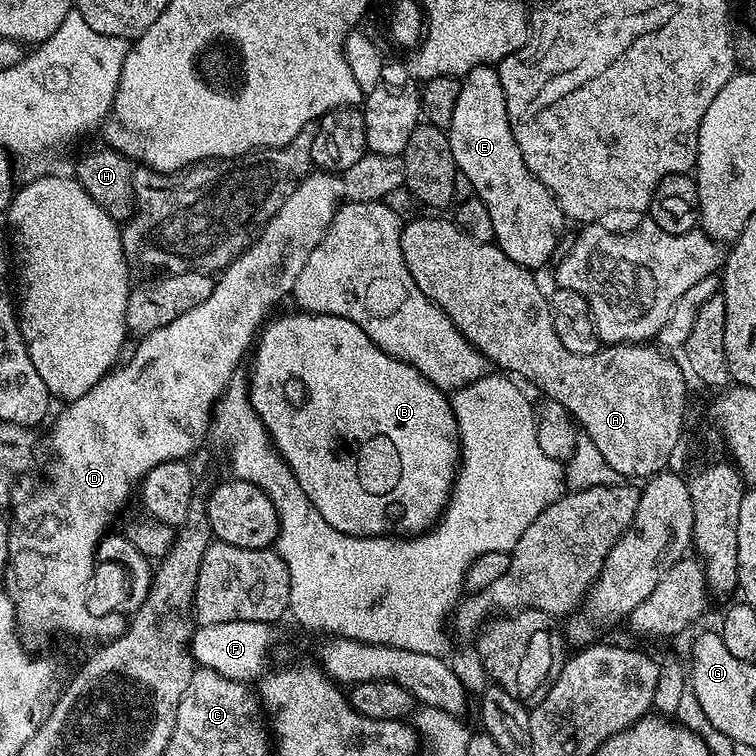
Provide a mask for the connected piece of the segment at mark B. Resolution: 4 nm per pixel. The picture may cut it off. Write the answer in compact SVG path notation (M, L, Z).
M293 311L293 316L280 316L269 319L263 325L254 344L256 361L250 367L250 395L256 413L260 415L264 429L280 457L292 467L298 486L306 493L306 498L314 502L314 510L334 526L351 536L391 536L393 534L423 534L444 515L444 507L452 495L452 486L458 471L460 455L460 428L456 425L456 416L452 412L451 399L426 377L414 370L406 362L386 354L354 322L337 316L320 316L316 312Z

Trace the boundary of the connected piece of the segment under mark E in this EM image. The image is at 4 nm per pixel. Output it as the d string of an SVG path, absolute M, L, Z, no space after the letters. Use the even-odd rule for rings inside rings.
M483 64L464 75L458 106L454 106L454 118L450 118L446 131L459 175L470 178L475 199L490 210L496 247L529 270L549 263L558 238L566 231L566 217L550 190L528 169L518 142L514 142L500 73L495 67Z

